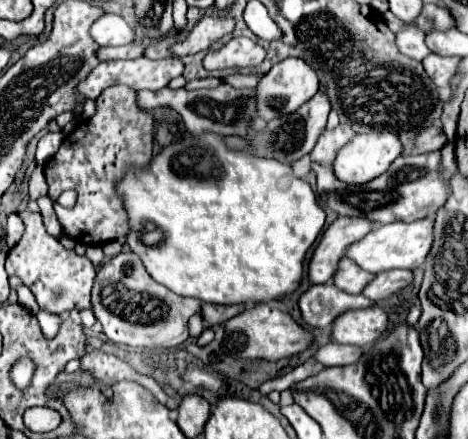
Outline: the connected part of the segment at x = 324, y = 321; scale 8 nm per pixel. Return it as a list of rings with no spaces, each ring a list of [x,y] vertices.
[[[332,283],[324,285],[312,285],[298,301],[304,321],[310,327],[328,327],[334,323],[334,319],[346,311],[364,309],[374,305],[374,301],[366,299],[364,295],[350,295],[342,289],[334,287]]]

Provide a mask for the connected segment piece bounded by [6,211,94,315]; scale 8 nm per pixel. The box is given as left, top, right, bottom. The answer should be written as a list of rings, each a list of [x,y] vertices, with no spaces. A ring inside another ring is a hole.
[[[24,211],[18,213],[24,222],[22,239],[8,251],[6,273],[20,277],[20,281],[34,293],[40,309],[60,315],[64,311],[82,311],[90,309],[90,289],[94,283],[94,265],[86,261],[84,255],[68,251],[56,237],[52,237],[44,223],[42,215]]]

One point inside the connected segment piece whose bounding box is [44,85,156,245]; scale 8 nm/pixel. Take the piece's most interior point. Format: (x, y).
(118, 137)

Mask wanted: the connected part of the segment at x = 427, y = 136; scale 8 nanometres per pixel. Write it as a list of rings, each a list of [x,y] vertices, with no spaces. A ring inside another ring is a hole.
[[[426,127],[418,133],[414,145],[416,145],[416,151],[418,153],[428,153],[428,151],[438,151],[442,149],[446,143],[446,137],[444,137],[444,131],[440,127]]]

